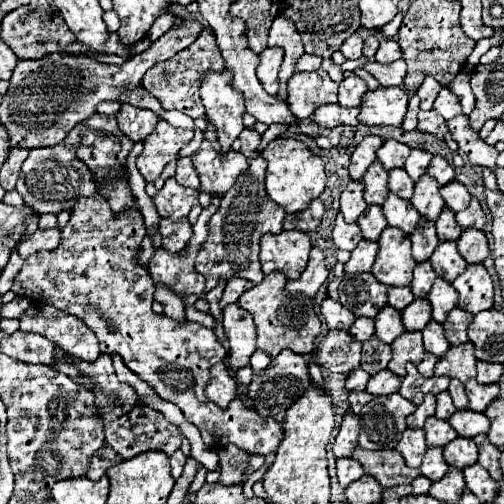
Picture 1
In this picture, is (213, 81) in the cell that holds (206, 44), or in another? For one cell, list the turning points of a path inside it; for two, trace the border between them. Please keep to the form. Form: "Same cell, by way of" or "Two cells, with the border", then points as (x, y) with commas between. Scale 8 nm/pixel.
Two cells, with the border (205, 117), (205, 108), (204, 105), (201, 103), (201, 96), (199, 93), (204, 76), (206, 75), (206, 72), (221, 72), (225, 69)

